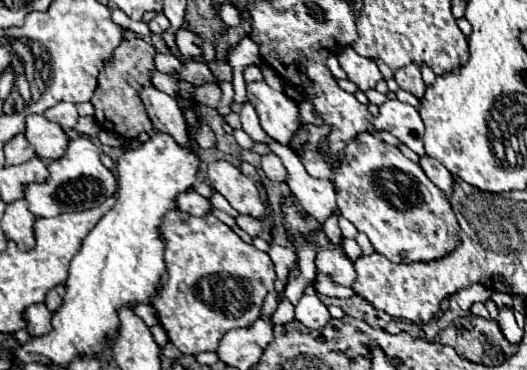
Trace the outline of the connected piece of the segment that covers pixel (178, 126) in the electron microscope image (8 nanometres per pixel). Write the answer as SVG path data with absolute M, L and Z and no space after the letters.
M144 87L140 91L140 97L146 105L146 111L148 111L156 131L168 133L180 147L190 149L192 153L198 153L196 145L190 143L190 139L188 139L184 115L182 115L178 103L170 95L158 91L156 87Z

